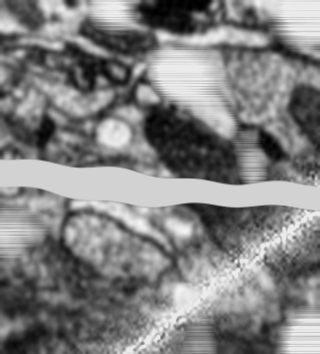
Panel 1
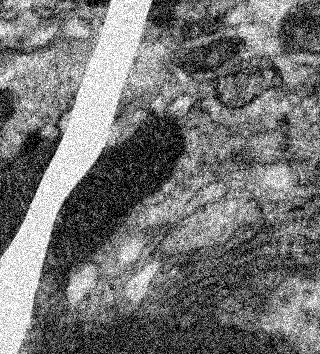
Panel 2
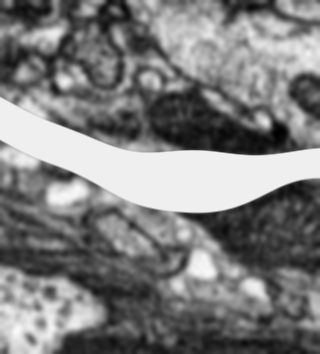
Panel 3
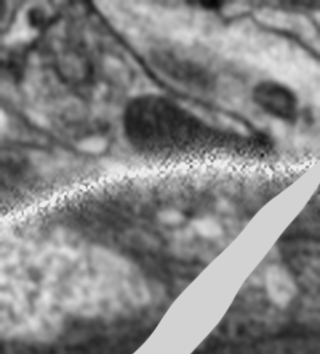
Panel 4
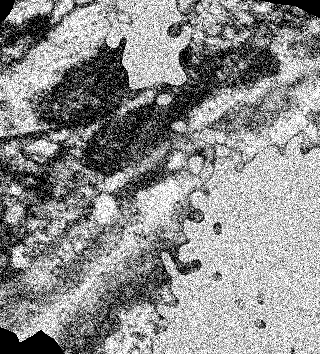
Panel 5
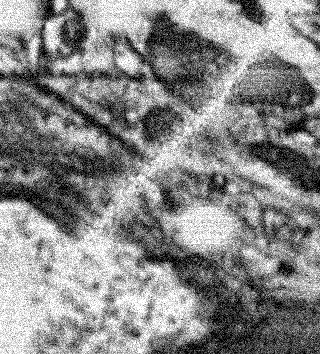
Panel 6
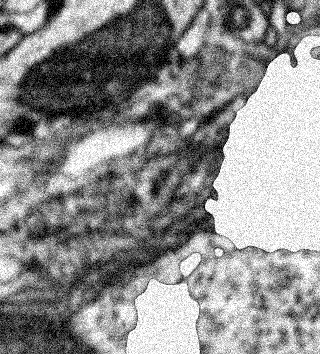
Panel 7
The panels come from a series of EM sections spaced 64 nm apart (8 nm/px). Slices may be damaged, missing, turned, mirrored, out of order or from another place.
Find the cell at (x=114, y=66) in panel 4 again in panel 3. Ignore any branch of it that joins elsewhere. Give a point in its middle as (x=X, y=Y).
(x=150, y=79)

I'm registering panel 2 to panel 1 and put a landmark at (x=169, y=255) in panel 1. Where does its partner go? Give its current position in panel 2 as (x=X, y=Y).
(x=157, y=245)

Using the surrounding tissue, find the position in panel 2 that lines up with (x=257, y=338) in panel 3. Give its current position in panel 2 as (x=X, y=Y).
(x=78, y=332)

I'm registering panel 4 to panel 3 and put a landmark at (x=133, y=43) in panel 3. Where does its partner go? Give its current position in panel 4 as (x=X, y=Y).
(x=100, y=39)

